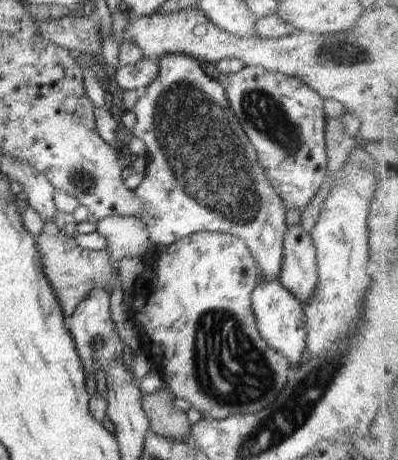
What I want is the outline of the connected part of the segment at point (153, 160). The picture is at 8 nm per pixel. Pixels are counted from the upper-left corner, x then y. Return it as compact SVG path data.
M166 54L159 57L158 65L158 75L156 79L154 79L150 85L147 85L146 89L141 91L140 98L134 105L134 110L132 110L137 119L134 128L130 129L132 131L132 137L138 137L138 139L142 139L146 144L144 177L137 188L133 190L141 200L144 200L145 207L143 207L141 213L137 213L137 215L134 216L138 216L144 222L145 228L149 233L148 241L150 241L151 246L158 244L166 247L172 246L179 239L186 237L188 234L201 231L235 235L249 247L249 250L258 263L261 278L276 280L281 270L282 259L284 259L283 237L287 230L285 203L282 201L278 190L270 185L268 176L265 175L265 169L259 162L257 151L254 149L252 142L248 139L241 123L238 122L236 115L234 115L232 109L230 109L230 103L226 97L223 85L218 80L212 79L206 71L202 70L198 59L189 55Z

